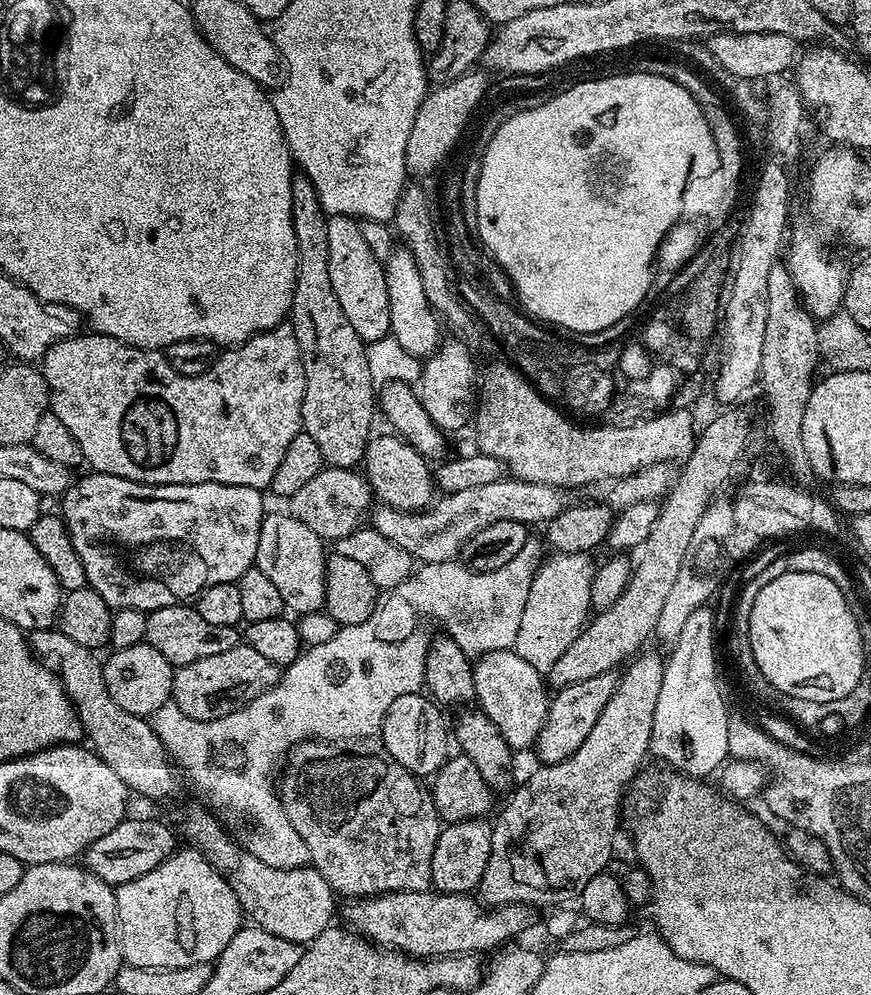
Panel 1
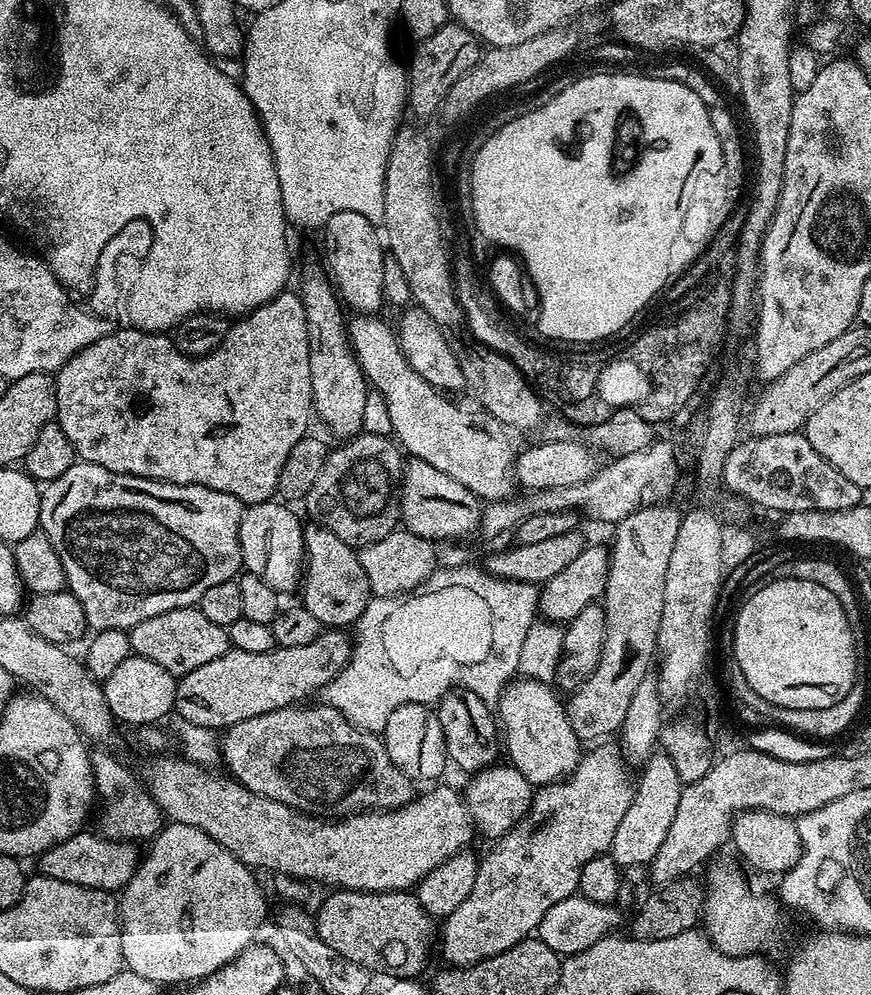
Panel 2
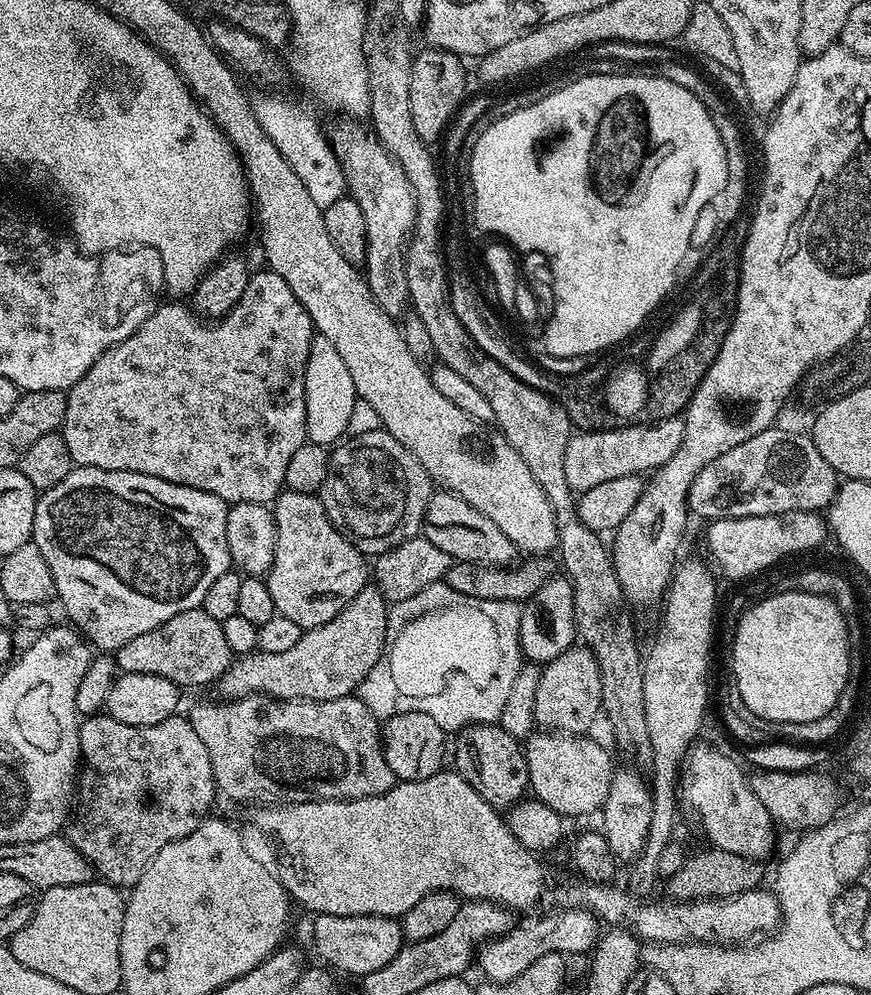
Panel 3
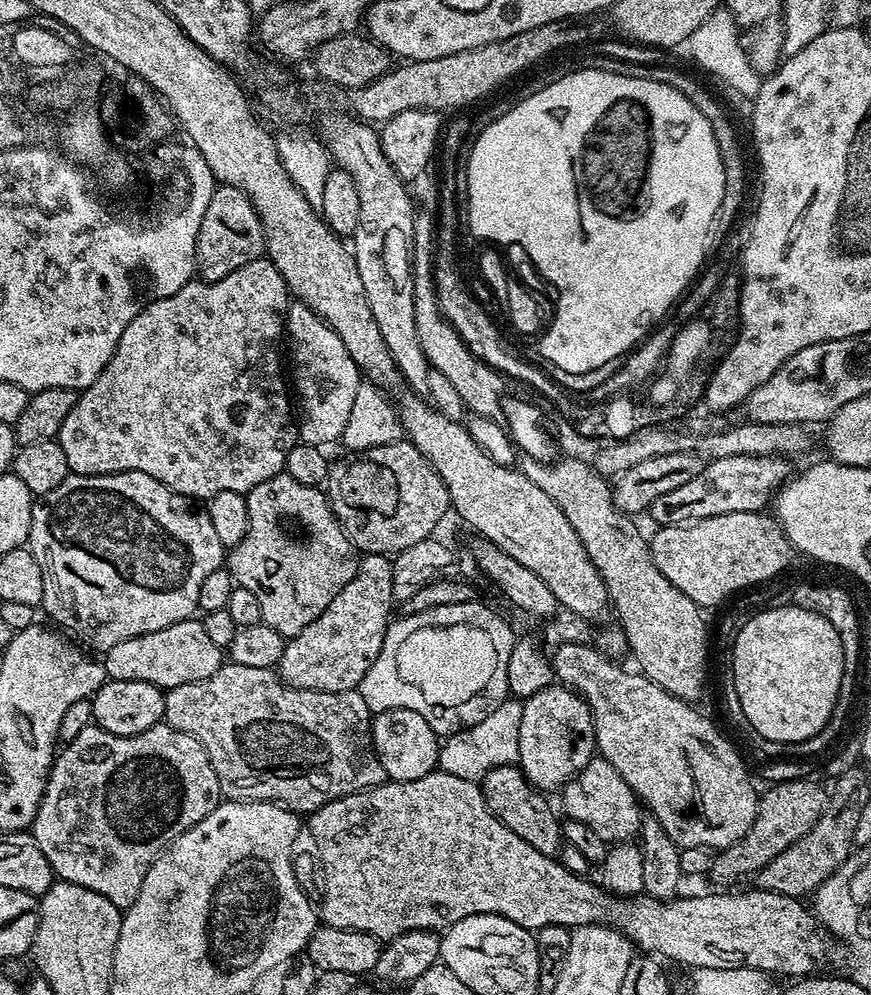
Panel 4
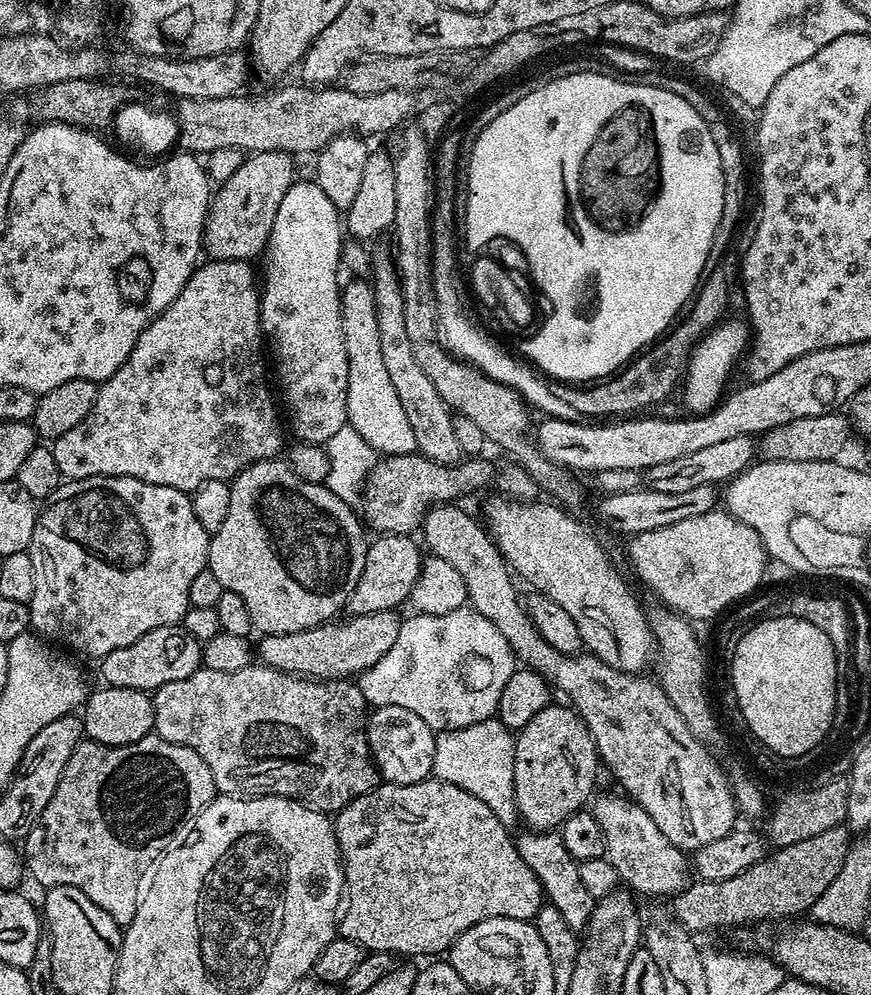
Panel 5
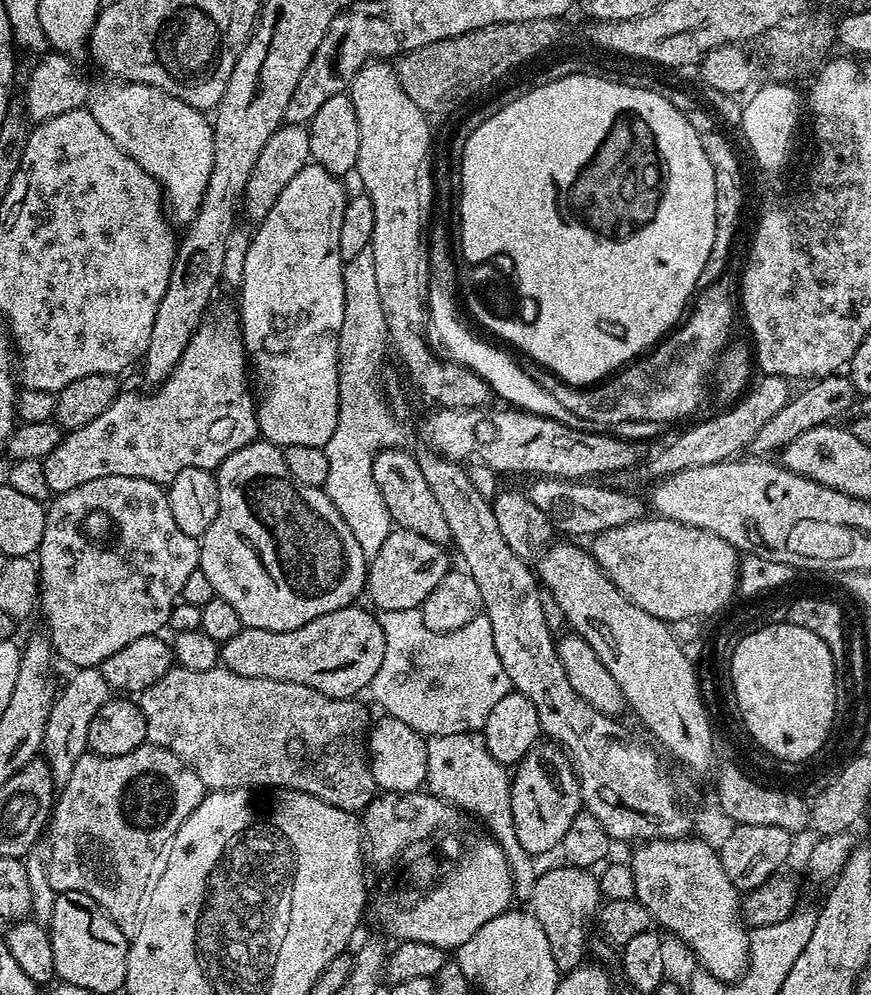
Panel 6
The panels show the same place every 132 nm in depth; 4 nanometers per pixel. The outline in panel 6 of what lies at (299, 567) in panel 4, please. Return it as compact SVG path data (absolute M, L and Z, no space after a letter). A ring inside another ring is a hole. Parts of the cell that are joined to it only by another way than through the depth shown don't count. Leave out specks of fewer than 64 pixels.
M257 438L230 454L214 475L218 482L218 514L199 537L198 570L210 578L216 595L234 606L243 627L289 632L314 622L314 618L322 618L322 614L330 614L330 610L357 603L356 595L366 588L369 561L362 546L358 546L358 538L354 538L354 530L350 530L346 518L342 518L323 488L294 482L277 445Z

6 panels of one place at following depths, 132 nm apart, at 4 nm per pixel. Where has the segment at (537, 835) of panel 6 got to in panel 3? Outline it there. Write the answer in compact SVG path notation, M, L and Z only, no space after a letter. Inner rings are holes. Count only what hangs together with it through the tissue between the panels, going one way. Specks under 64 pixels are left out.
M573 646L567 648L558 658L543 665L538 678L538 690L534 694L534 718L541 729L561 734L584 734L588 727L601 715L600 699L602 698L602 678L598 670L598 662L589 648Z

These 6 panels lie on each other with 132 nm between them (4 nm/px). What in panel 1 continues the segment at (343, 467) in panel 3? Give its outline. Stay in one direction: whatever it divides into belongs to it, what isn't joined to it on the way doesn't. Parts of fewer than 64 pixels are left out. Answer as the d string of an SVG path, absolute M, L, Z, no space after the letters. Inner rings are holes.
M325 466L318 474L314 474L311 482L304 483L293 496L287 497L286 504L288 504L286 508L290 515L298 518L298 522L303 522L310 530L314 530L314 534L318 534L321 540L335 542L365 523L374 504L374 493L368 484L368 477L364 475L363 471L356 468Z

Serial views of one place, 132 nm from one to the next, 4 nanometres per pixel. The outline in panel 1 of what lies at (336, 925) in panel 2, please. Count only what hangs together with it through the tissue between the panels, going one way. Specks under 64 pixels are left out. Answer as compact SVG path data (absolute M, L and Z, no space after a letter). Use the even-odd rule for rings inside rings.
M425 890L423 892L383 892L381 896L366 896L363 898L353 899L351 902L345 903L342 908L342 916L344 912L343 923L347 925L351 931L361 935L366 940L372 941L373 944L381 948L391 948L395 951L405 953L417 958L431 958L434 956L461 956L464 952L473 954L485 954L484 952L491 953L493 950L499 949L501 946L507 945L509 942L517 939L516 935L519 932L524 932L532 924L533 909L526 904L502 904L499 906L492 906L485 910L478 903L477 897L472 894L465 894L462 892L437 892L435 890Z

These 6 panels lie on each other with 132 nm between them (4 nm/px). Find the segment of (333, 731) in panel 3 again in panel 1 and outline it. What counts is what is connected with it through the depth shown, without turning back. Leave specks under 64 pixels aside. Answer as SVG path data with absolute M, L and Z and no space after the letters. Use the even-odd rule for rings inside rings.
M361 738L359 740L306 740L303 744L297 744L287 757L278 780L280 801L286 810L286 818L290 818L290 826L302 834L302 842L306 842L306 850L310 850L310 864L319 870L322 878L330 882L332 891L344 898L363 898L366 896L381 896L383 892L423 892L432 882L432 859L434 858L434 846L440 837L442 821L438 810L432 801L431 791L422 785L421 777L416 776L402 762L398 762L386 750L386 746L376 738Z

